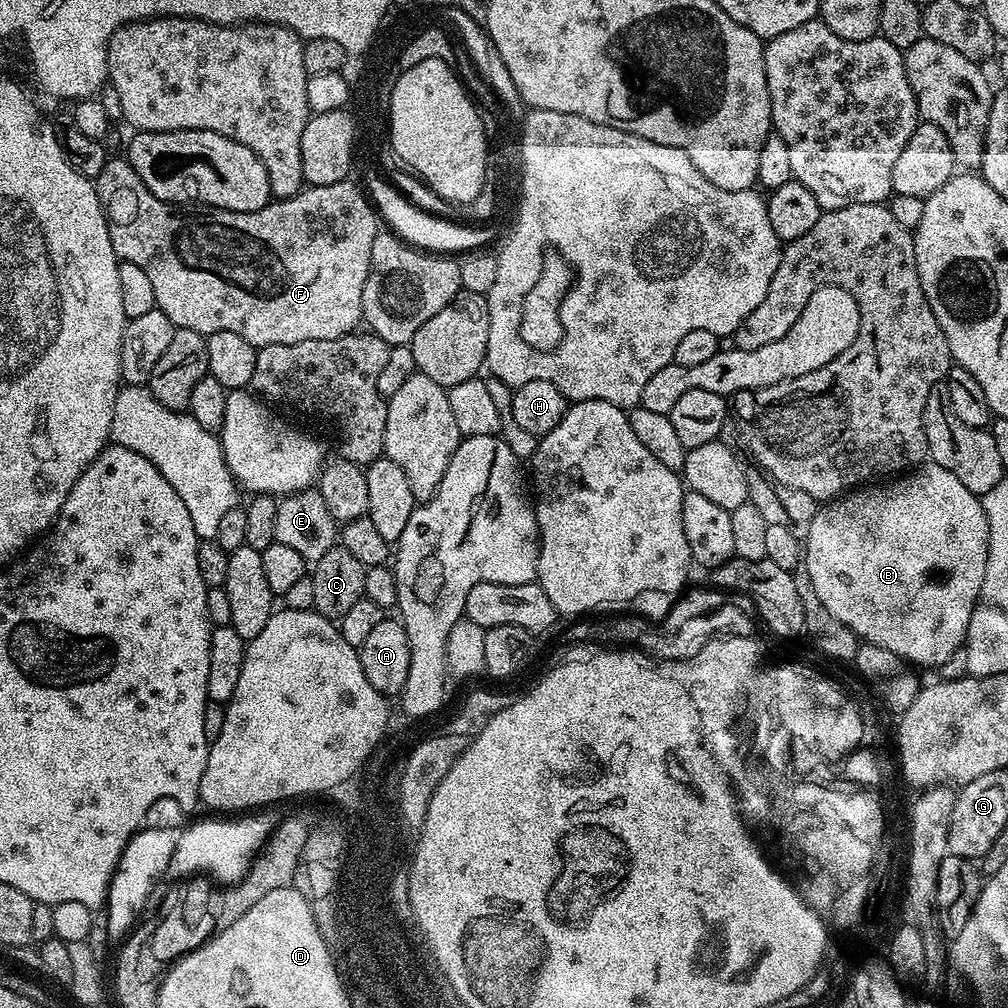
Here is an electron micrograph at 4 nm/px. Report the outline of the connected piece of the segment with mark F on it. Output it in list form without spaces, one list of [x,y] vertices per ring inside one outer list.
[[[110,158],[102,166],[102,174],[94,177],[96,193],[104,206],[104,217],[108,219],[110,230],[110,242],[114,246],[114,254],[117,260],[133,263],[138,266],[150,278],[154,286],[155,307],[170,318],[170,322],[176,328],[194,330],[201,336],[207,337],[218,330],[231,330],[246,338],[246,342],[255,344],[257,349],[275,344],[293,344],[294,342],[306,342],[307,340],[329,340],[339,336],[349,335],[357,323],[361,323],[364,314],[362,294],[366,286],[366,278],[370,270],[370,250],[374,250],[374,238],[381,231],[382,224],[378,219],[377,211],[366,192],[356,192],[349,185],[318,186],[313,184],[305,186],[292,196],[273,199],[262,210],[253,212],[231,212],[221,208],[209,208],[207,210],[181,210],[175,204],[167,204],[158,199],[138,178],[134,166],[128,164],[127,159]]]

